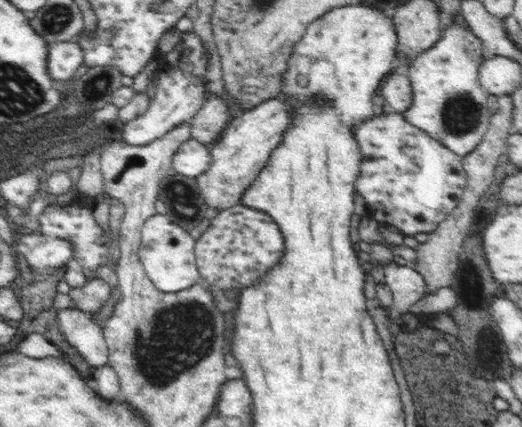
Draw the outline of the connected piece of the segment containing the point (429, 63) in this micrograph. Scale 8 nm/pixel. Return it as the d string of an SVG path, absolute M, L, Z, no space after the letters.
M458 17L444 25L439 42L435 42L429 50L425 50L415 60L407 64L409 67L407 76L411 82L413 102L407 110L402 112L405 121L417 127L417 129L425 131L460 157L464 157L475 149L489 130L492 114L487 107L488 95L478 80L478 70L485 57L486 52L482 40L466 22Z

